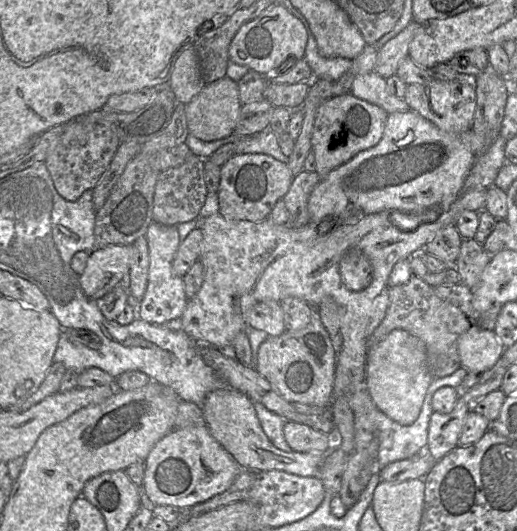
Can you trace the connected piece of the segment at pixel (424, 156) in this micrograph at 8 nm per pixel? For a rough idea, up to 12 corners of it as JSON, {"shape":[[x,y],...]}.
{"shape":[[412,110],[332,170],[310,222],[447,212],[489,139]]}

